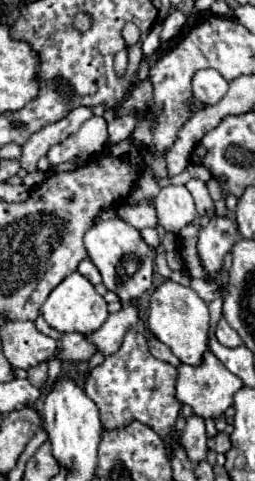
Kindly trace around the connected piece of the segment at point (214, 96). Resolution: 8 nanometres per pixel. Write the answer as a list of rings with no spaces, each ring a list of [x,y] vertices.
[[[200,69],[192,77],[192,95],[204,105],[216,105],[226,95],[226,79],[214,69]]]

